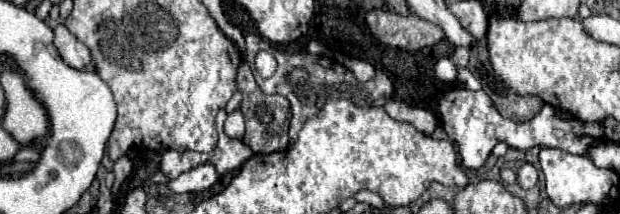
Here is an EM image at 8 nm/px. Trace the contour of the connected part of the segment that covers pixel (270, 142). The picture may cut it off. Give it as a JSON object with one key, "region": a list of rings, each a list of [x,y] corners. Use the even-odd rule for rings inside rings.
{"region":[[[246,62],[240,64],[238,68],[238,90],[242,94],[242,116],[246,120],[246,136],[244,136],[244,144],[254,152],[254,154],[270,154],[270,152],[278,152],[284,150],[282,144],[282,134],[284,134],[284,124],[288,120],[288,112],[290,112],[290,104],[284,96],[268,96],[260,90],[260,86],[254,80],[254,74],[250,70],[250,66]]]}

